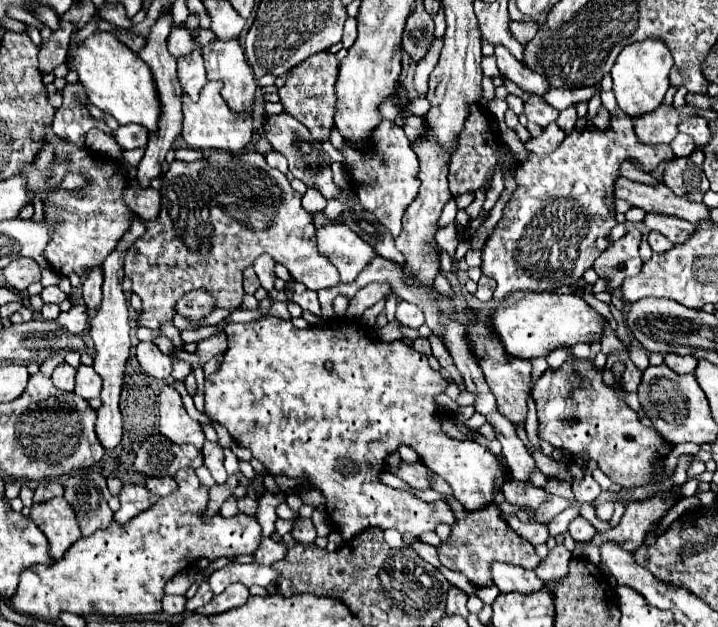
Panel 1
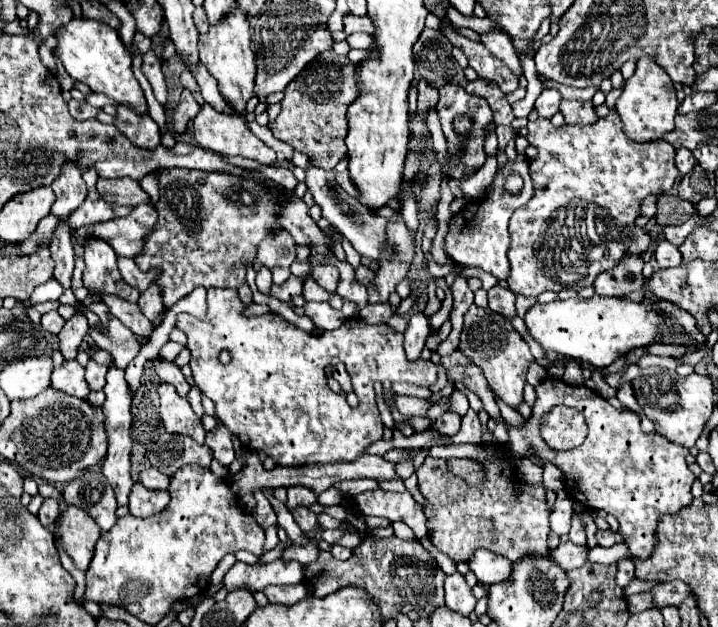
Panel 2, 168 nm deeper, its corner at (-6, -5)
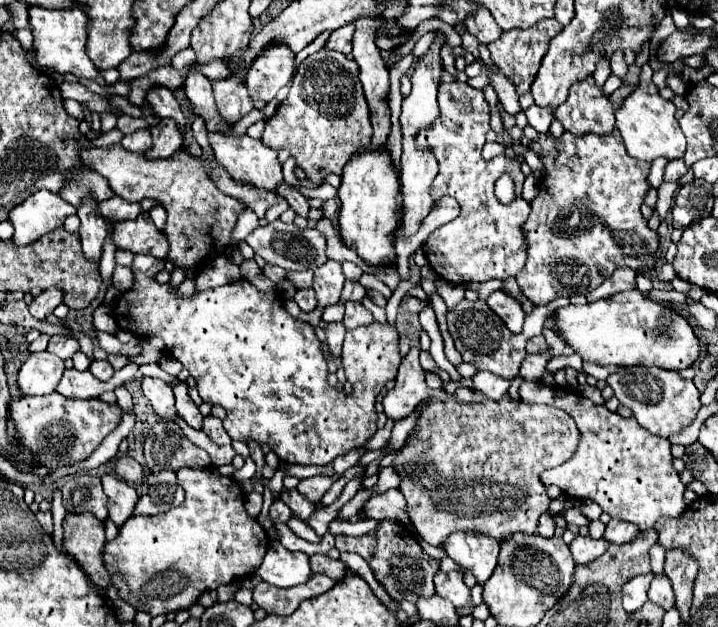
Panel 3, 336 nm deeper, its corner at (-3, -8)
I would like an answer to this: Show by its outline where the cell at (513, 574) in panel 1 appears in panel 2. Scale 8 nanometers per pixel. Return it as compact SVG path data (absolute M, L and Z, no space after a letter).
M482 547L474 551L468 565L474 571L474 575L478 577L478 583L484 583L484 585L506 581L512 573L510 559L496 555L496 553L490 553L488 549L482 549Z

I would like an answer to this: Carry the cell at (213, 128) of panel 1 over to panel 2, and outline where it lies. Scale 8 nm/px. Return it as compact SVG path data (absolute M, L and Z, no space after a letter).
M206 103L194 119L194 139L204 149L210 149L214 153L222 153L224 157L240 155L240 157L252 159L260 165L276 165L276 153L264 141L260 141L246 125L248 123L242 115L222 115L212 105Z

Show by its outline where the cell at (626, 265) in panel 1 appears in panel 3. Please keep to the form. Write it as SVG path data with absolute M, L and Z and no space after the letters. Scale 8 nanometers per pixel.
M617 268L611 278L607 278L599 288L587 294L587 302L595 302L599 298L607 298L611 294L619 294L619 292L627 292L635 288L637 288L635 272L631 272L631 268Z

